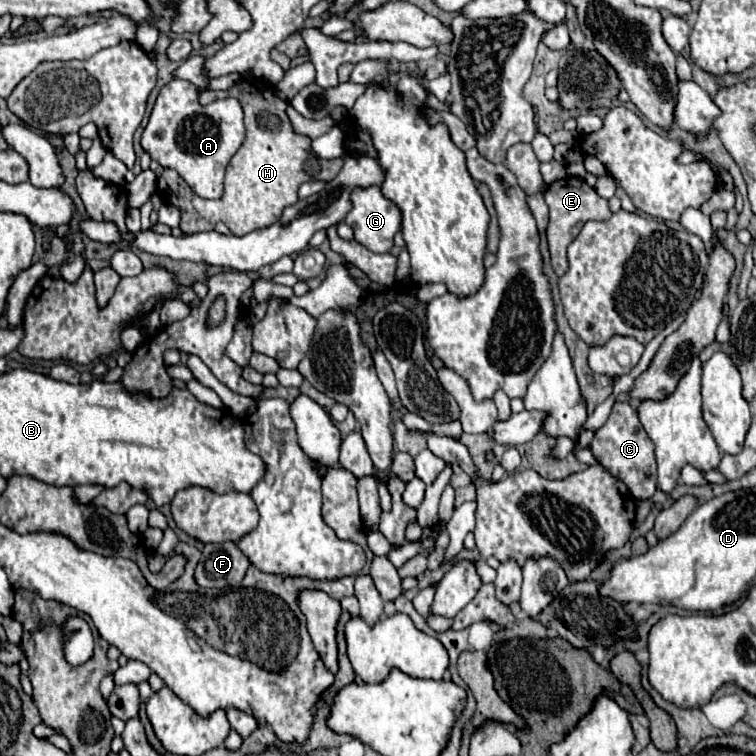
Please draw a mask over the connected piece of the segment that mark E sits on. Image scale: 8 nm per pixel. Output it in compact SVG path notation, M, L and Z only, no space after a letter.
M566 177L566 179L552 183L548 187L548 191L544 193L544 197L546 197L546 203L550 207L550 221L548 221L548 227L546 227L546 237L548 237L548 245L550 245L552 267L554 267L556 275L562 277L568 269L566 247L578 235L582 225L590 219L610 219L612 213L608 209L608 201L602 199L582 177Z

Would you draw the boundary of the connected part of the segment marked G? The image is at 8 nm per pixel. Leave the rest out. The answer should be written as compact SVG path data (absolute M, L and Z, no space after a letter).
M358 187L358 189L354 189L352 205L354 205L354 209L346 215L344 221L352 227L354 239L374 253L388 253L394 245L392 243L394 235L400 231L400 221L402 221L400 209L382 195L380 187L368 187L368 189Z

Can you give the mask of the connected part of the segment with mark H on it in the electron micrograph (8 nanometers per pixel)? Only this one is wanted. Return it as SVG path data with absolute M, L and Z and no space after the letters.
M242 79L228 91L202 91L200 103L212 103L226 97L238 99L244 109L246 139L226 167L224 197L220 201L198 197L174 169L164 169L164 173L158 177L158 193L164 203L170 203L182 211L180 229L184 235L214 231L218 221L224 221L236 237L252 233L254 229L264 229L266 225L274 225L274 221L282 217L282 209L298 201L298 187L302 183L332 181L342 169L342 157L330 161L320 159L310 147L310 137L294 133L286 115L288 103L274 95L274 87L268 87L258 79Z

